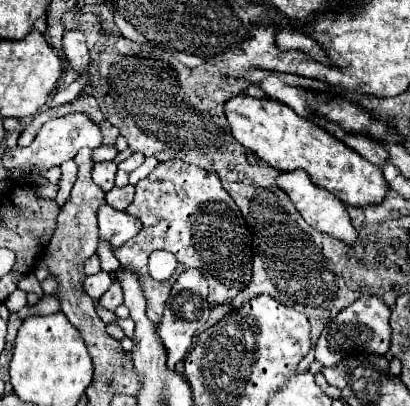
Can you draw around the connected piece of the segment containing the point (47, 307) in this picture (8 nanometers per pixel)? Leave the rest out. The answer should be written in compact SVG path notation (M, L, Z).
M44 295L36 305L24 306L22 310L18 310L18 318L20 318L20 320L24 320L26 316L48 315L54 314L59 311L61 311L60 304L58 302L58 299L56 298L56 295Z

